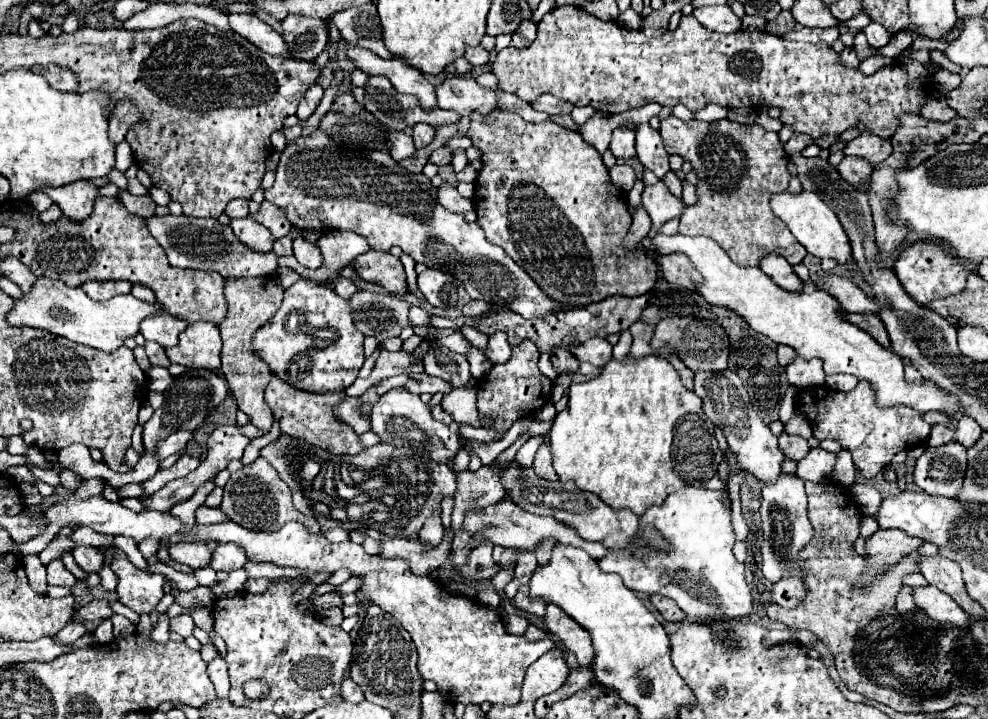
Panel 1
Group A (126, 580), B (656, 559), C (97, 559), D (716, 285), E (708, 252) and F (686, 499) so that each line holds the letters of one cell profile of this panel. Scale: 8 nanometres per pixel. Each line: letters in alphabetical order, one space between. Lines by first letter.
A
B F
C
D E

